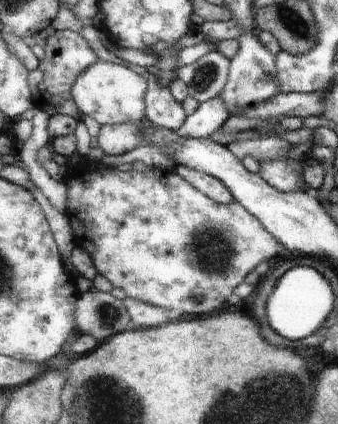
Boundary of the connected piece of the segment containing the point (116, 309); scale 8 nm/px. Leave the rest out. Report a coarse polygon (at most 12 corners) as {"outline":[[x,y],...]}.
{"outline":[[89,289],[74,305],[76,336],[100,344],[134,329],[123,300]]}

